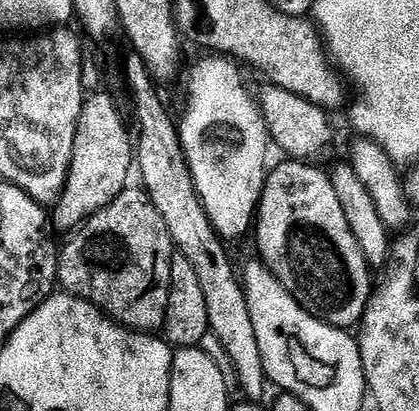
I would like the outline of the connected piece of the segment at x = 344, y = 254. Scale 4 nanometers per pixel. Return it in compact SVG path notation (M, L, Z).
M292 158L284 163L288 164L280 164L267 173L264 191L260 194L254 213L256 248L265 266L272 271L269 272L271 279L277 280L310 315L335 328L355 329L363 320L368 310L368 299L374 291L374 276L372 280L369 262L362 254L362 246L358 246L358 238L354 238L350 230L350 222L346 222L338 194L334 194L331 175L315 168L312 162Z

